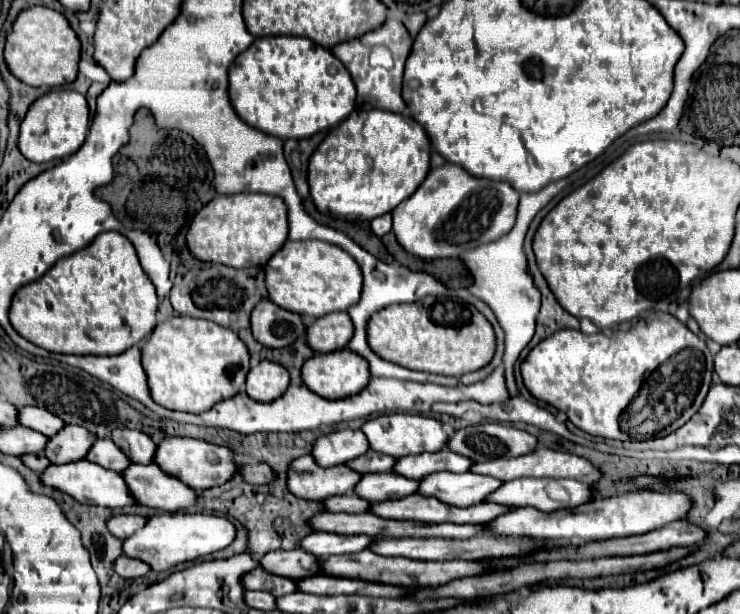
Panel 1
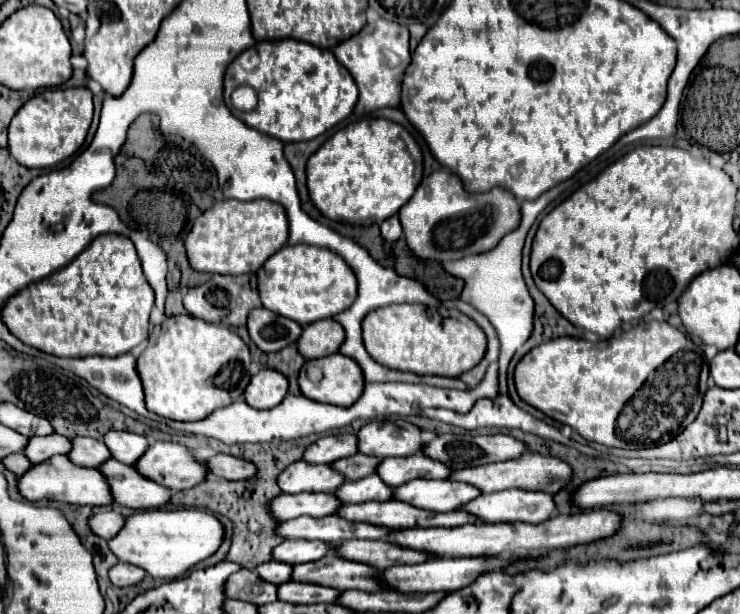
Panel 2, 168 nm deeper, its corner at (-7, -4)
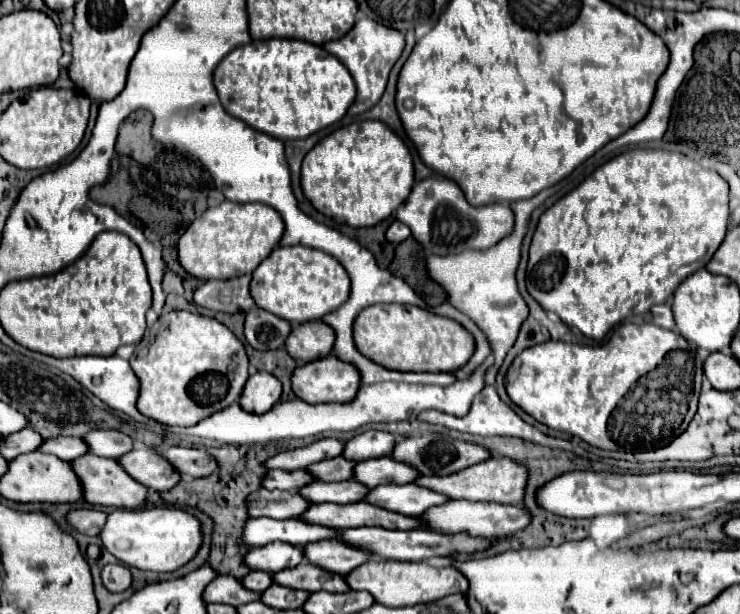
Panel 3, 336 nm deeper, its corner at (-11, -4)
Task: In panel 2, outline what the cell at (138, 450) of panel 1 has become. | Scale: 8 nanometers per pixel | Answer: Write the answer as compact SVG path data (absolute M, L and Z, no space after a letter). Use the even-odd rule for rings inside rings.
M107 431L103 443L111 449L111 457L123 461L125 465L133 465L149 447L145 437L129 431Z

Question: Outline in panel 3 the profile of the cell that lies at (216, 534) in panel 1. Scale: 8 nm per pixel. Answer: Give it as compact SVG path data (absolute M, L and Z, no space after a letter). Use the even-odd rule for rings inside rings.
M151 507L137 511L117 509L109 513L101 539L105 549L129 567L155 573L173 573L185 563L189 563L201 549L203 527L195 515L183 509L171 507Z

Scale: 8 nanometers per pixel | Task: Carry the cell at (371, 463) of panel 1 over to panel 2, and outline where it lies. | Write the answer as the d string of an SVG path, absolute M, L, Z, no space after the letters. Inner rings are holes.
M357 453L355 457L343 457L343 461L333 461L331 467L335 471L343 473L343 477L347 477L347 481L357 481L357 479L363 479L363 477L375 473L377 463L379 463L377 457Z

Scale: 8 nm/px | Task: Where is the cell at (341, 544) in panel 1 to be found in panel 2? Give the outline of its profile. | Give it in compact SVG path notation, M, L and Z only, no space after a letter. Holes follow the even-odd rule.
M283 541L283 545L277 545L271 553L271 559L287 563L287 565L297 565L297 563L307 563L307 561L317 561L319 557L325 557L327 553L333 551L333 545L323 543L323 541Z

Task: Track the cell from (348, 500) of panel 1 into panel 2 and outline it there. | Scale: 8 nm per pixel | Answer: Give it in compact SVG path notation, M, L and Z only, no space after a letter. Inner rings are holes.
M281 493L279 497L271 499L271 505L267 505L267 509L271 509L271 517L275 517L277 521L289 521L303 515L317 519L335 513L337 507L341 507L341 503L329 493Z

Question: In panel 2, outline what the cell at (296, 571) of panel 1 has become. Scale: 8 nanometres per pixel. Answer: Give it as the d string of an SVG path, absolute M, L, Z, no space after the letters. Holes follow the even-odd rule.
M267 561L261 567L257 567L257 573L263 581L269 581L273 585L281 585L291 579L291 565L285 565L279 561Z

